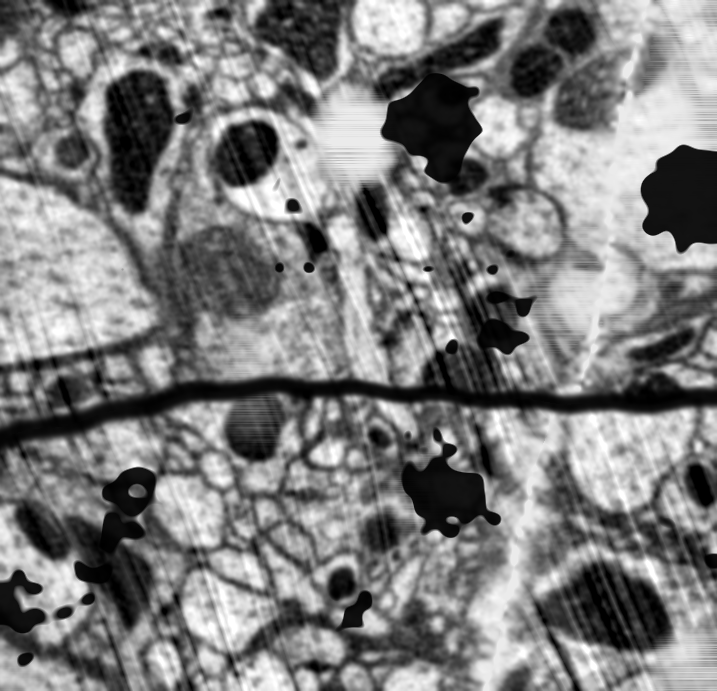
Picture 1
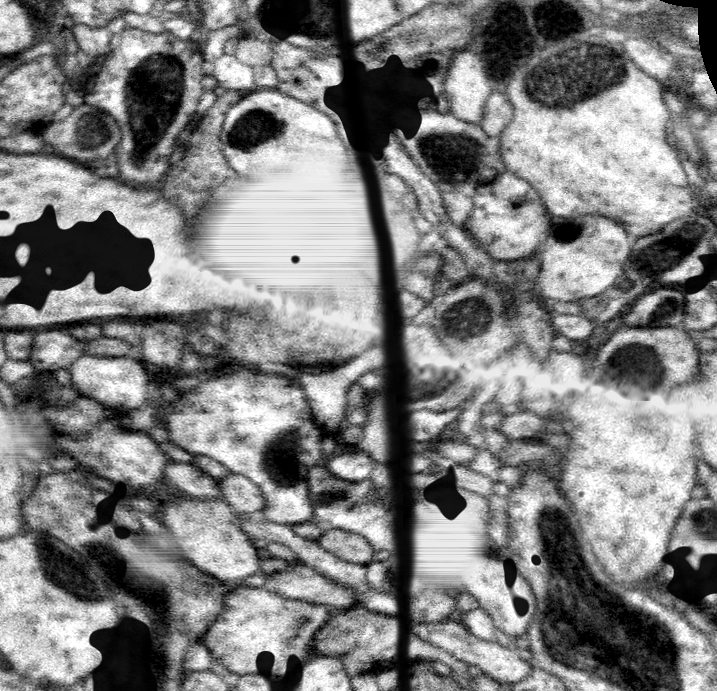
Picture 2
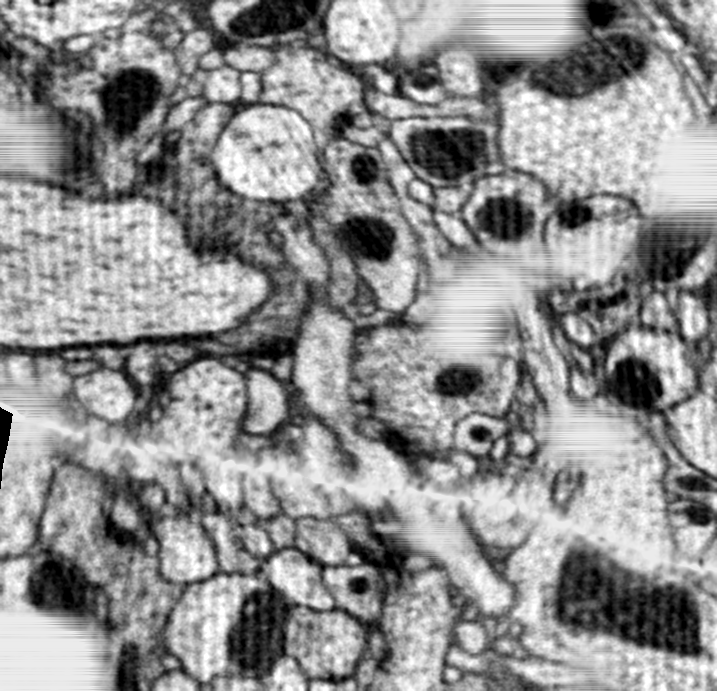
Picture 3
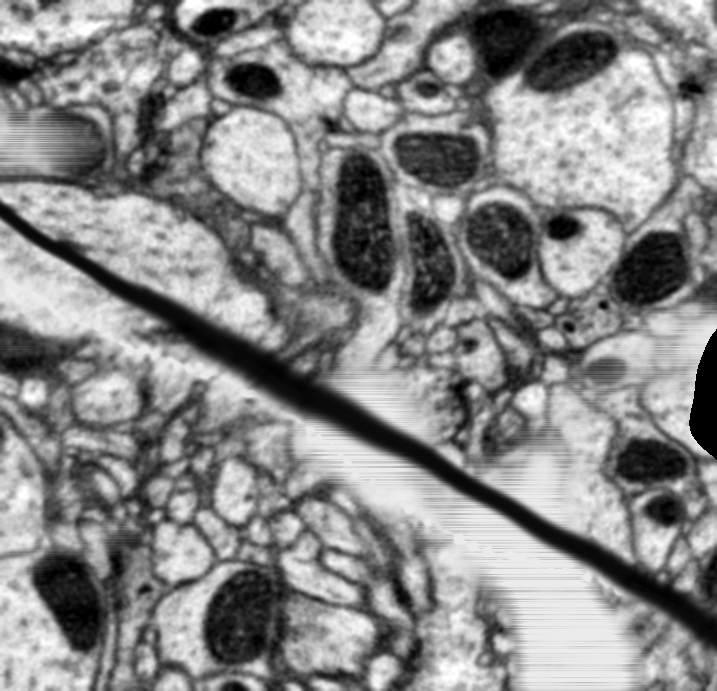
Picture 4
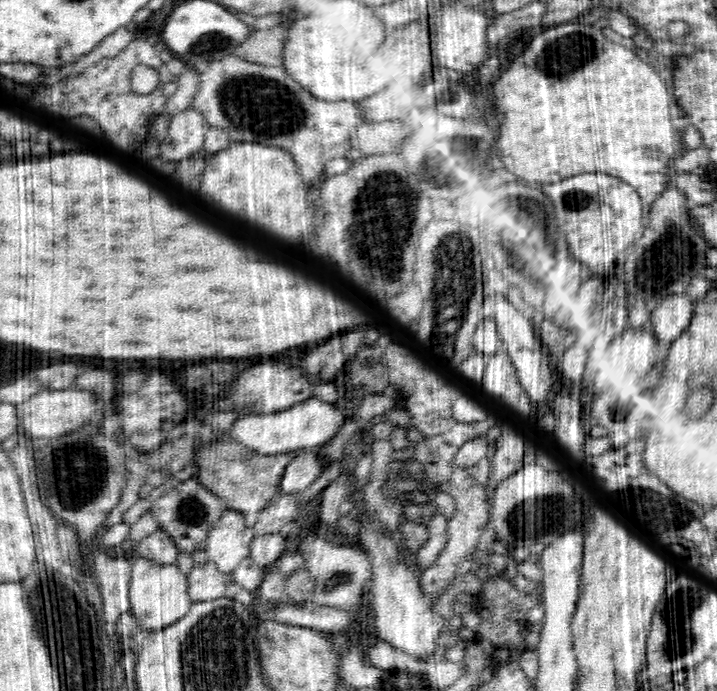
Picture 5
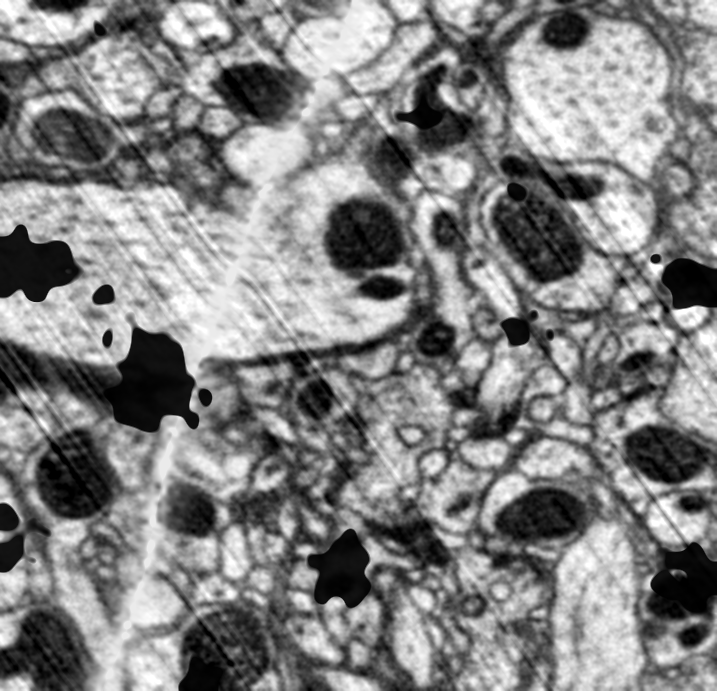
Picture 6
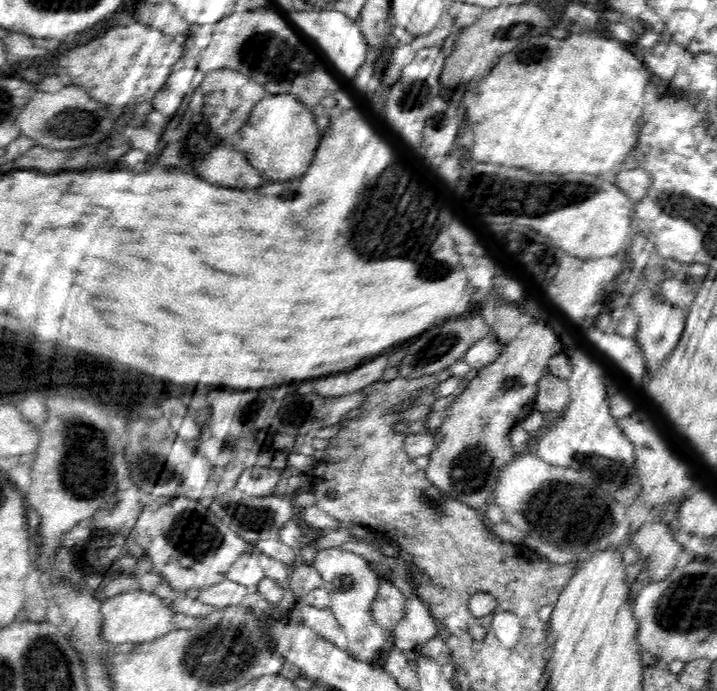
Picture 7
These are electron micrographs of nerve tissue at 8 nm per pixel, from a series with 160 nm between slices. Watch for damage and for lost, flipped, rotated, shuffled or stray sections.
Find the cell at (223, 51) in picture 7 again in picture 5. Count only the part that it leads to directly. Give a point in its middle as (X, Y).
(249, 100)

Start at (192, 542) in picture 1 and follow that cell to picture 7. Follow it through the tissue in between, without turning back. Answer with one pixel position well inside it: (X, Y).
(132, 617)

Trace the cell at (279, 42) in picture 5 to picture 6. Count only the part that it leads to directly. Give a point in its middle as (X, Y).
(273, 30)

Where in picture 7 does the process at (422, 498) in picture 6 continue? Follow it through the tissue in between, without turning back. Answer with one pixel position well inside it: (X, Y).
(501, 394)

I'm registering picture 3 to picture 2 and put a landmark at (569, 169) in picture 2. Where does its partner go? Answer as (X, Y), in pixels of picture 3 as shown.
(584, 162)

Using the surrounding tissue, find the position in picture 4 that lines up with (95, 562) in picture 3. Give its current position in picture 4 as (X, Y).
(99, 545)

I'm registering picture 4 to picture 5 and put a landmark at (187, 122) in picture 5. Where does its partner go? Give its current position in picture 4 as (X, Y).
(180, 100)

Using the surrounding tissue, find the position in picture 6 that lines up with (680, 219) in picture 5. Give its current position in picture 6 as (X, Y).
(694, 229)

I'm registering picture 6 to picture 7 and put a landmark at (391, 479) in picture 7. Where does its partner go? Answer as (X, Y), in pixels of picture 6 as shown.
(395, 491)

